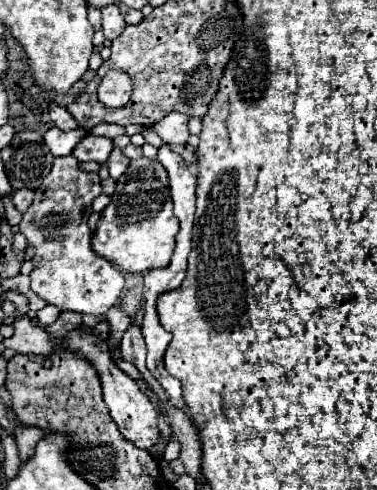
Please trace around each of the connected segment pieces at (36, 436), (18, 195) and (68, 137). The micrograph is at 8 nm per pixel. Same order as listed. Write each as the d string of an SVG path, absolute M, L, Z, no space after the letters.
M17 419L15 421L15 441L17 441L17 447L19 447L19 457L21 461L23 459L29 459L31 457L31 449L35 447L35 443L43 437L43 429L39 427L29 427L29 425L21 425L21 421Z
M19 189L19 191L15 191L11 195L11 201L13 201L13 205L15 205L17 211L25 213L27 207L31 205L31 201L33 201L33 191L31 189Z
M51 127L43 139L55 157L63 157L63 155L69 155L75 149L77 141L81 141L85 135L87 131L83 127L77 127L71 131L61 131L57 127Z

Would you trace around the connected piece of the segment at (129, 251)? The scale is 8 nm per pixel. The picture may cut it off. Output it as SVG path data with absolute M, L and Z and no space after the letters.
M141 157L131 161L127 173L117 179L117 189L111 195L111 203L101 211L91 247L95 255L107 259L121 271L143 273L169 265L177 231L179 221L173 215L167 173L159 161Z

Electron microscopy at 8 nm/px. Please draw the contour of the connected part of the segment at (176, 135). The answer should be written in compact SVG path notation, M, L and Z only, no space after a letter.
M169 113L167 117L163 117L163 121L155 123L151 129L163 139L165 145L179 145L179 143L187 143L189 139L187 123L189 123L187 115Z

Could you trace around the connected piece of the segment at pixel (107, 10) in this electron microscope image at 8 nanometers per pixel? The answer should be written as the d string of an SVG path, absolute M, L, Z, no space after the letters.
M107 5L101 11L103 15L103 33L107 39L115 39L121 35L121 31L125 29L125 21L117 9L117 5Z

